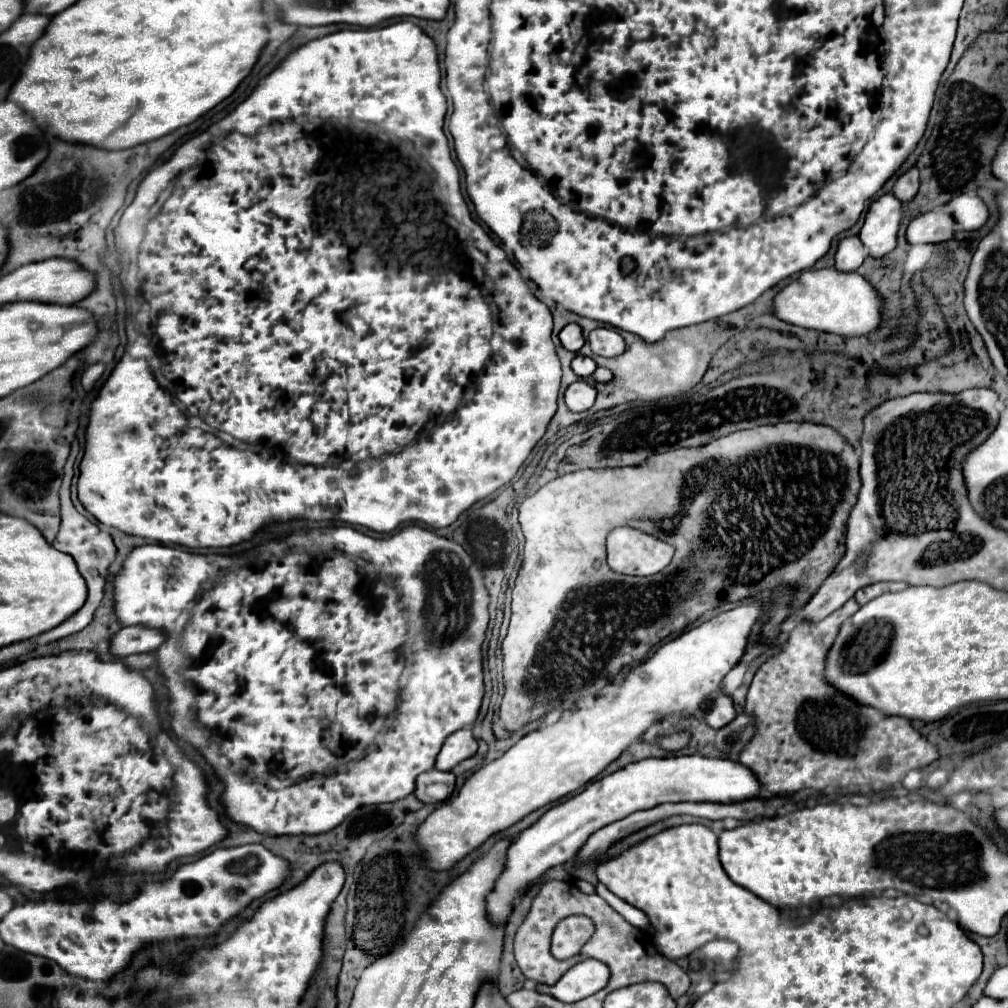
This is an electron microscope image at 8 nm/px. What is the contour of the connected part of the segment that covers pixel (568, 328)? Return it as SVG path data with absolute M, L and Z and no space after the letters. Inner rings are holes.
M566 324L558 336L560 336L562 346L566 350L572 350L572 352L578 352L582 348L582 344L584 344L582 328L578 324Z

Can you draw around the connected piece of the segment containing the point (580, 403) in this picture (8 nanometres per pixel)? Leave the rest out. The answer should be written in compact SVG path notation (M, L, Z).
M578 380L568 386L564 400L572 412L588 410L596 400L596 388L592 384L588 384L586 380Z

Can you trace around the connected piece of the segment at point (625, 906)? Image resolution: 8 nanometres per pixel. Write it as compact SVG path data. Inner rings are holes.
M598 882L596 892L598 892L612 908L616 908L616 912L620 912L632 926L636 926L636 928L640 928L640 930L646 930L646 924L650 924L650 920L648 920L648 916L646 916L642 910L638 910L638 908L630 906L628 902L620 900L618 896L614 896L602 882Z

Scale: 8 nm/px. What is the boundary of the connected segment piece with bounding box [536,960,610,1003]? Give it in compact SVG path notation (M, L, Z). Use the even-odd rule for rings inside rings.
M584 960L574 968L570 968L554 986L540 984L536 986L536 990L554 996L560 1002L572 1003L602 990L608 978L610 978L610 970L606 964L598 960Z

